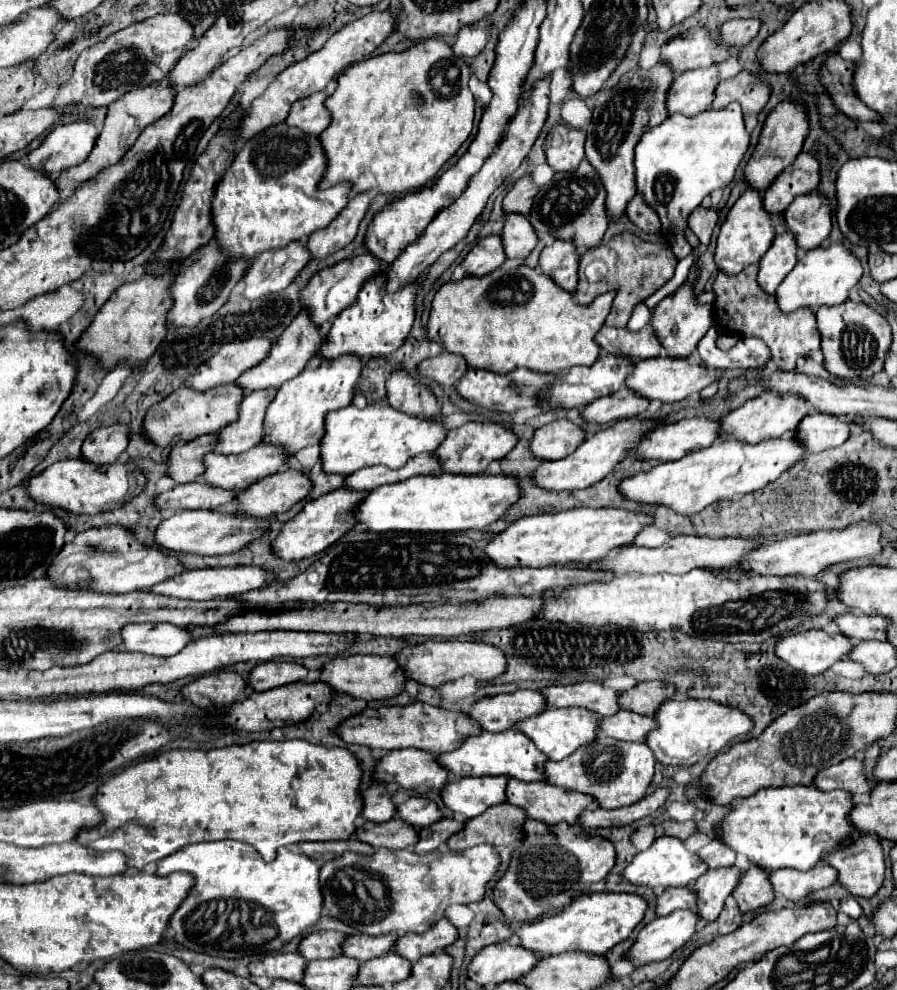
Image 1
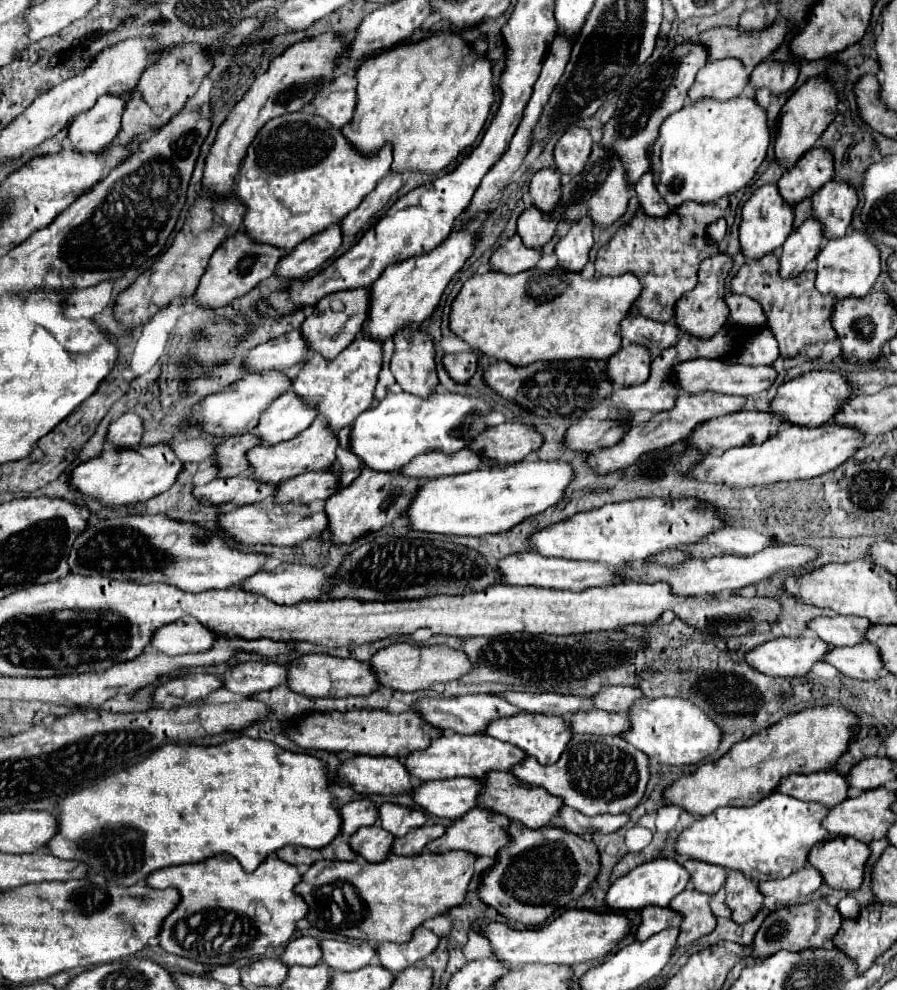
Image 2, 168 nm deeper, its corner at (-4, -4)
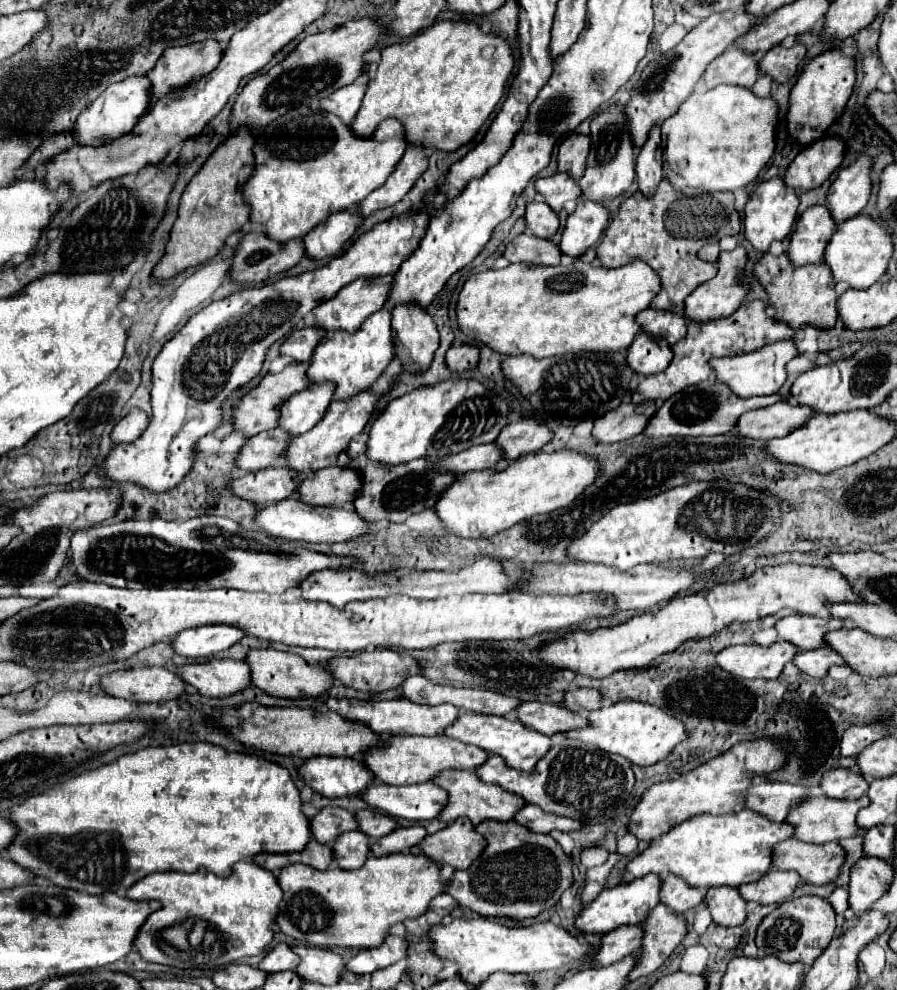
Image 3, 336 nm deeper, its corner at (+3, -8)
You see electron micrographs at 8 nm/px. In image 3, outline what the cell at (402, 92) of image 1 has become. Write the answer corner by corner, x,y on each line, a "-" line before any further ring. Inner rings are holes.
439,21
407,41
397,41
381,49
381,59
373,65
373,71
373,79
367,83
361,109
351,123
351,129
359,137
369,137
383,119
393,117
403,123
409,145
451,153
475,137
479,127
487,121
503,97
503,87
513,71
513,55
505,39
493,33
481,33
481,29
473,23

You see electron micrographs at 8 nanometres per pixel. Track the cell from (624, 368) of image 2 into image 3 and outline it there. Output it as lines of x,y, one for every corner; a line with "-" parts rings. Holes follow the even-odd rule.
645,333
637,335
627,349
627,365
631,365
637,375
655,375
671,363
671,347
661,337
649,337

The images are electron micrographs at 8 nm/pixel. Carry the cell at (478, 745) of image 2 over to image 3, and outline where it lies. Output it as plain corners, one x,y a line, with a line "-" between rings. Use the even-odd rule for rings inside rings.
393,737
387,739
381,749
369,749
365,753
365,765
375,773
375,777
387,785
413,785
437,777
445,769
471,769
475,771
483,761
487,761
487,751
465,745
451,737

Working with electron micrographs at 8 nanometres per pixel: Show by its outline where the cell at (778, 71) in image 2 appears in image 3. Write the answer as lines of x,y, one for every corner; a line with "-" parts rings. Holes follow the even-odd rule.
795,43
791,49
773,47
759,59
759,71
775,83
789,83
797,75
797,67
805,57
805,45

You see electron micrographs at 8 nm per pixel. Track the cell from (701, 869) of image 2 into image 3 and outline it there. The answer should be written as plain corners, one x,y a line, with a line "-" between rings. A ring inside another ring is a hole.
667,873
661,885
661,901
665,901
675,913
683,915
689,909
695,909
697,905
703,903
705,895
699,887
691,889
691,885
687,885
687,881
679,881
679,877
671,877
671,873

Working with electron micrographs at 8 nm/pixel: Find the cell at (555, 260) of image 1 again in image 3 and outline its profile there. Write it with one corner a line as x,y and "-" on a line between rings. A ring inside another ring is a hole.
593,201
577,203
577,209
567,217
567,225
559,243
563,255
581,257
589,247
599,243
601,231
607,223
609,211

